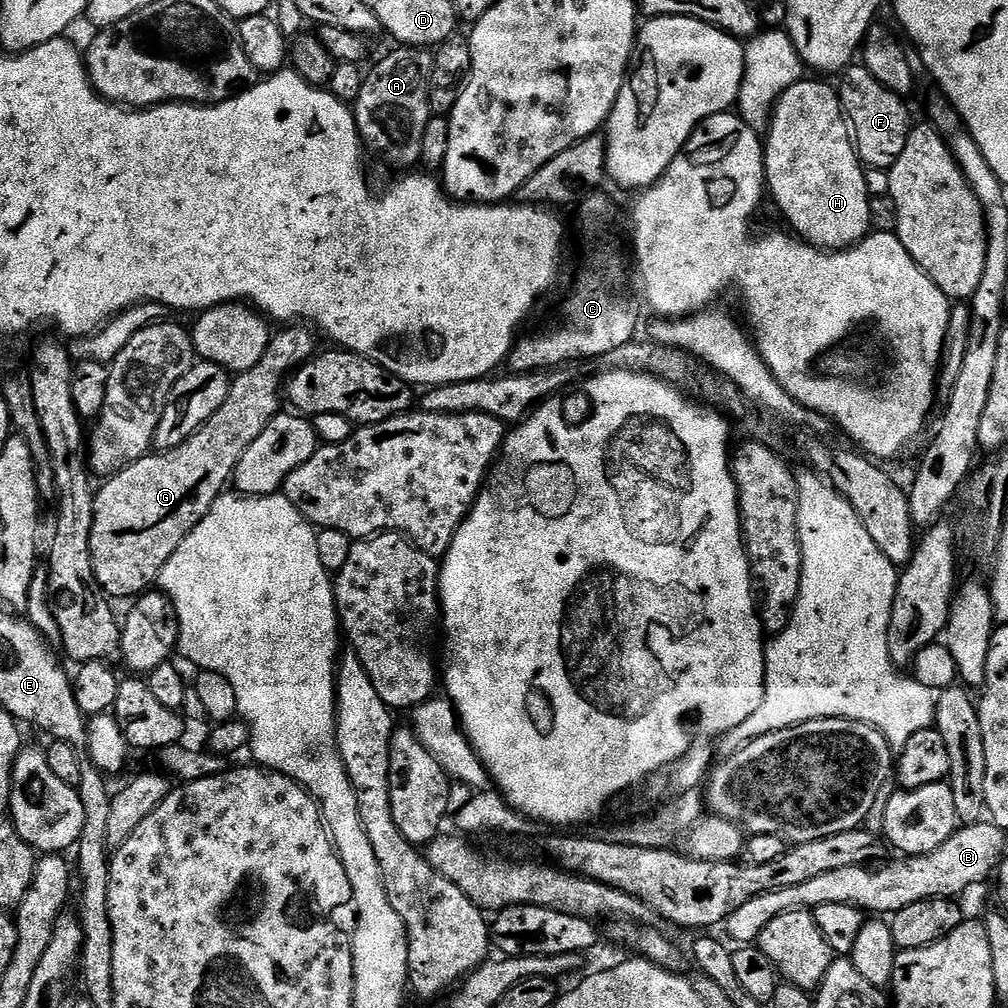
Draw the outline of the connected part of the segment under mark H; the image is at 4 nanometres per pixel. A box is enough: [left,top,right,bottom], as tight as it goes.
[763,78,873,250]

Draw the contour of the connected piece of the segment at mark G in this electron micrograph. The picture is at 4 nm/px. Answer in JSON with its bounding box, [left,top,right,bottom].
[90,326,317,598]

